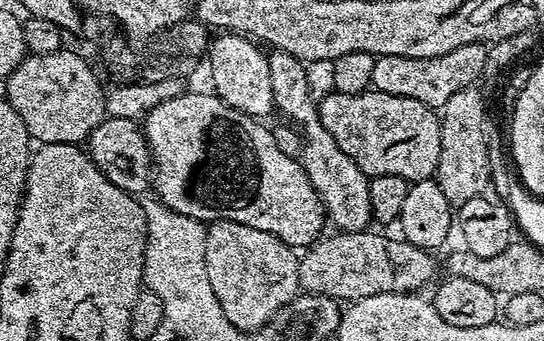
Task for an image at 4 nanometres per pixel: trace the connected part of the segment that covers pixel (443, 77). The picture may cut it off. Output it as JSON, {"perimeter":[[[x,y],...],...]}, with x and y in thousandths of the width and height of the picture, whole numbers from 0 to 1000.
{"perimeter":[[[890,126],[858,132],[842,138],[842,150],[820,150],[820,161],[798,161],[790,173],[702,161],[688,185],[682,258],[693,273],[768,290],[768,302],[783,302],[792,320],[807,323],[827,287],[842,279],[842,267],[875,249],[890,226],[890,199],[901,176],[897,144],[899,135]]]}

